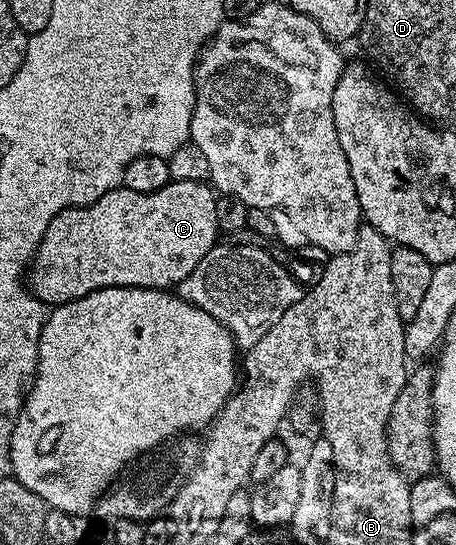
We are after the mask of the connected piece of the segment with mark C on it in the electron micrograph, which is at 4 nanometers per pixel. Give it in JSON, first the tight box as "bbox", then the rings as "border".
{"bbox":[27,180,219,308],"border":[[[170,180],[166,186],[159,188],[159,192],[131,192],[124,188],[118,188],[107,192],[103,196],[99,196],[99,200],[95,200],[89,206],[73,206],[69,210],[61,210],[53,217],[51,224],[47,224],[47,230],[43,232],[41,242],[37,245],[36,252],[33,253],[33,260],[27,267],[27,285],[29,291],[39,301],[45,303],[46,307],[56,308],[65,302],[82,298],[91,292],[102,290],[108,286],[138,286],[139,288],[147,288],[148,290],[176,287],[177,283],[182,282],[195,268],[195,264],[199,264],[199,260],[203,260],[203,256],[207,256],[207,252],[211,252],[211,248],[218,245],[219,231],[215,224],[216,199],[217,194],[209,182],[192,182],[191,180],[174,182]]]}

